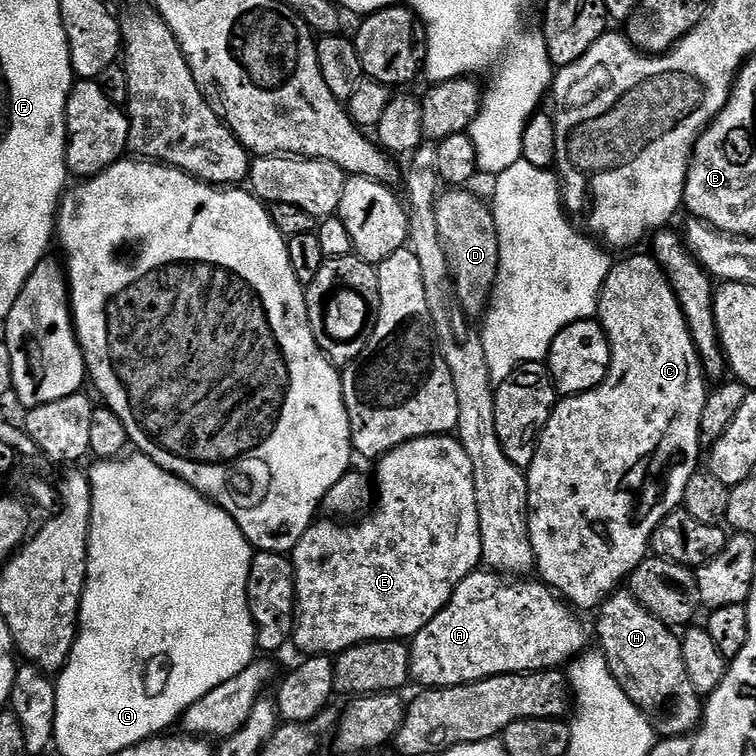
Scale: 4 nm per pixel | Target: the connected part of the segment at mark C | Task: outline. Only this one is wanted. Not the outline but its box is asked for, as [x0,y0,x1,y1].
[526,254,710,610]

